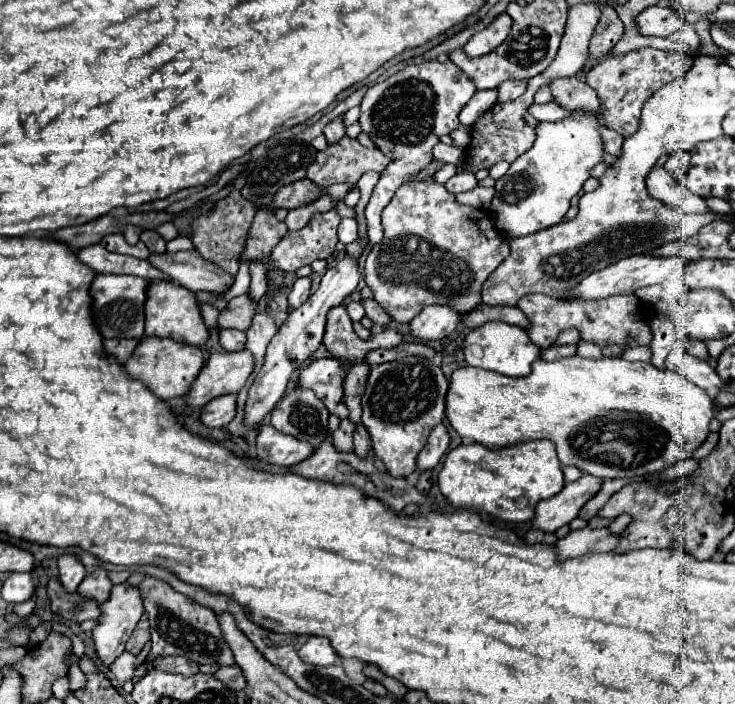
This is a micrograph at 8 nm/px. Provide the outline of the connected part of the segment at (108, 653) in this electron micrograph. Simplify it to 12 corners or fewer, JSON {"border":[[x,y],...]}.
{"border":[[114,585],[92,631],[110,665],[144,613],[138,587]]}

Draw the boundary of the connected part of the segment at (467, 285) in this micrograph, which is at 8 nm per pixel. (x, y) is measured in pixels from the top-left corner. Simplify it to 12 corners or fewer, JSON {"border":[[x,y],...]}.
{"border":[[434,177],[400,186],[364,279],[398,323],[468,313],[510,255]]}

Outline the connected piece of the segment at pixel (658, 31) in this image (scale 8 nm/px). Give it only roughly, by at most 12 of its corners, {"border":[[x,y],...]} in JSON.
{"border":[[664,5],[636,17],[644,35],[672,35],[684,17]]}

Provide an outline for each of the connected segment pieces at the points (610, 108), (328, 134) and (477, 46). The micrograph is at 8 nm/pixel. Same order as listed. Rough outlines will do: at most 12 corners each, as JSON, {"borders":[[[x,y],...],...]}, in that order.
{"borders":[[[652,47],[598,63],[606,127],[634,135],[644,101],[694,57]],[[342,117],[330,121],[324,137],[330,145],[338,143],[346,129]],[[508,13],[498,15],[464,47],[468,57],[494,51],[512,25]]]}

